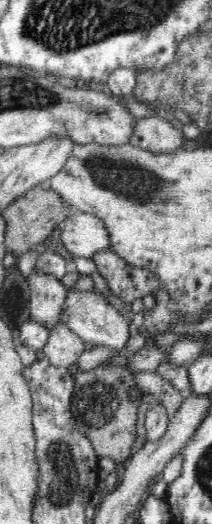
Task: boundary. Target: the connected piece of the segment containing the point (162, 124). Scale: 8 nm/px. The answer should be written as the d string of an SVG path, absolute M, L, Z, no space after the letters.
M141 117L138 131L131 137L133 146L139 146L153 153L169 153L182 149L183 131L175 129L170 120L153 117Z

